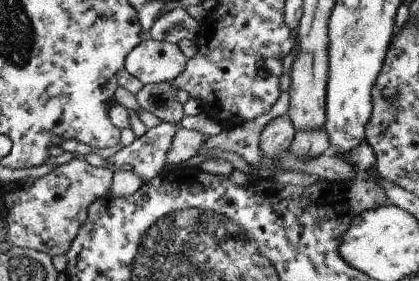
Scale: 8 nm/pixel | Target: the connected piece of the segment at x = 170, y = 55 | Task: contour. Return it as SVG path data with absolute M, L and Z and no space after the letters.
M148 38L140 41L126 56L123 69L139 80L143 85L158 84L164 81L173 81L185 67L186 55L178 50L176 44L168 41L155 41Z

